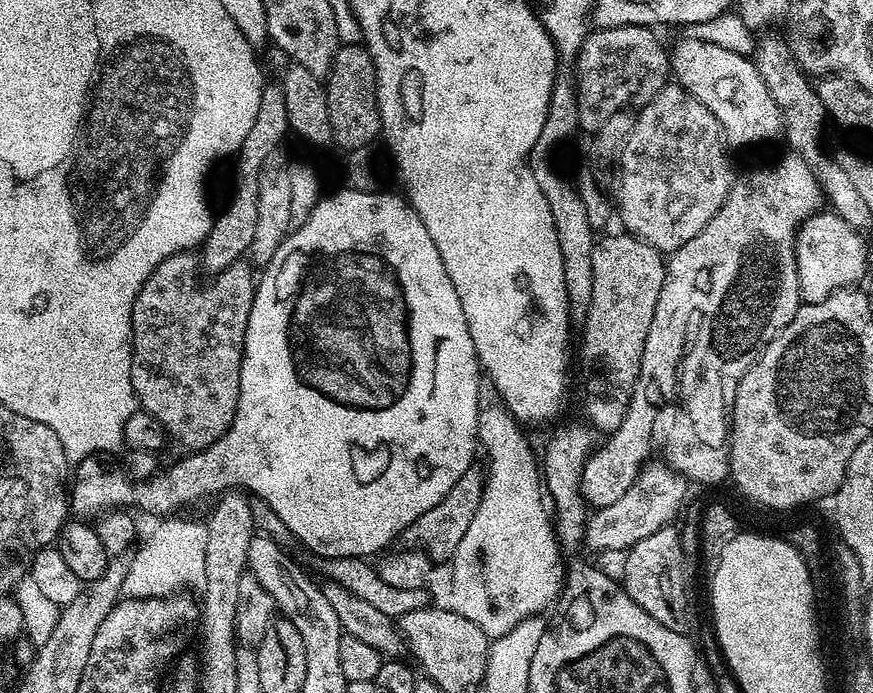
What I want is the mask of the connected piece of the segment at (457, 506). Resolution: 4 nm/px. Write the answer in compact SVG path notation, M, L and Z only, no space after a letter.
M478 460L473 461L473 464L467 468L466 473L462 474L462 478L451 487L446 498L434 506L433 509L426 510L426 513L416 518L406 528L400 537L401 541L405 542L403 545L427 553L434 564L444 563L445 565L449 563L478 510L485 488L486 473L487 465L485 463Z

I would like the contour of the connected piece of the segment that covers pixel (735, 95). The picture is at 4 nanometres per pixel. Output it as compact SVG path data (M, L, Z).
M685 38L676 49L671 49L670 61L675 83L712 111L727 139L729 136L736 144L748 144L763 138L764 115L775 113L776 103L752 58L734 54L734 50L722 50L722 46L710 42Z

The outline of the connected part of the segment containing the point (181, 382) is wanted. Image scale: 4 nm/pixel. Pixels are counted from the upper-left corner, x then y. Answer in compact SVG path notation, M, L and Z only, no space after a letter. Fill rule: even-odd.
M191 251L176 252L170 258L166 258L146 278L142 290L138 290L138 298L134 298L134 310L132 311L132 369L130 378L134 386L134 394L139 407L148 412L156 421L164 427L165 433L172 436L189 453L199 452L201 448L208 448L218 438L226 434L230 422L234 422L234 414L238 410L238 398L240 397L240 363L244 357L244 335L248 329L248 319L252 303L256 297L257 281L252 280L252 272L244 265L244 262L237 262L229 266L224 272L217 272L211 277L209 284L200 284L200 272L202 273L202 264L199 259L192 257Z

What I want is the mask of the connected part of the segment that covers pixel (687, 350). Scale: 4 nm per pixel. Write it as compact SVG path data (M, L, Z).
M787 154L776 164L776 169L760 168L757 172L748 172L744 177L733 183L726 202L720 208L714 218L710 218L708 225L698 235L690 238L690 242L683 244L678 251L667 257L664 270L664 281L662 282L662 294L658 294L658 306L654 310L654 322L650 322L650 330L646 334L646 346L640 363L640 373L636 375L636 382L630 389L628 400L628 412L622 418L622 426L618 426L607 437L604 445L597 447L589 455L582 470L582 482L580 493L584 495L585 501L593 509L610 506L610 502L618 502L626 490L634 482L634 478L640 472L642 465L649 459L651 452L661 452L663 463L668 467L676 469L685 480L696 484L720 484L727 481L730 476L728 466L728 445L730 443L730 421L732 419L732 403L738 390L738 382L741 373L728 372L725 376L716 376L716 368L736 368L740 363L745 363L744 355L748 355L749 361L757 360L766 350L768 343L780 332L783 332L787 324L794 318L794 314L802 307L800 298L800 283L798 280L780 280L780 248L788 248L788 232L797 232L800 225L810 216L817 215L822 204L822 185L816 179L816 175L806 166L801 156Z

